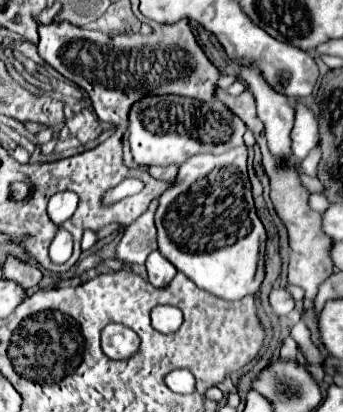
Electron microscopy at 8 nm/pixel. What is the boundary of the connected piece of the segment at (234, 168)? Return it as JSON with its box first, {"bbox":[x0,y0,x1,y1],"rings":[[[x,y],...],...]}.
{"bbox":[156,146,266,300],"rings":[[[246,146],[232,148],[230,152],[220,156],[204,154],[190,158],[192,162],[186,162],[188,168],[178,170],[176,184],[160,196],[160,206],[156,210],[160,252],[176,266],[176,270],[194,280],[198,288],[222,300],[240,300],[248,294],[258,294],[262,286],[262,280],[258,280],[258,260],[260,246],[266,244],[266,230],[256,214],[246,158]]]}

